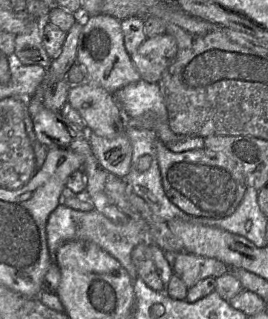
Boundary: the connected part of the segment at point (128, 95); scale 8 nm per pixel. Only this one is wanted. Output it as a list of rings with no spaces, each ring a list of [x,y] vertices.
[[[144,80],[131,83],[112,94],[127,117],[154,116],[168,122],[168,111],[158,83]]]

